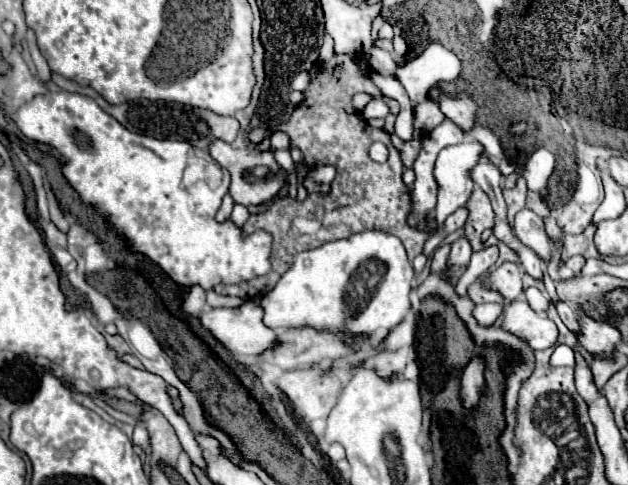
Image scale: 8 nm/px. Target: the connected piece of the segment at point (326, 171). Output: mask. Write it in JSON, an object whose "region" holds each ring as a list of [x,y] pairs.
{"region":[[[305,165],[307,175],[303,179],[303,187],[307,189],[307,193],[329,193],[331,189],[331,181],[335,179],[335,167],[333,165]]]}

